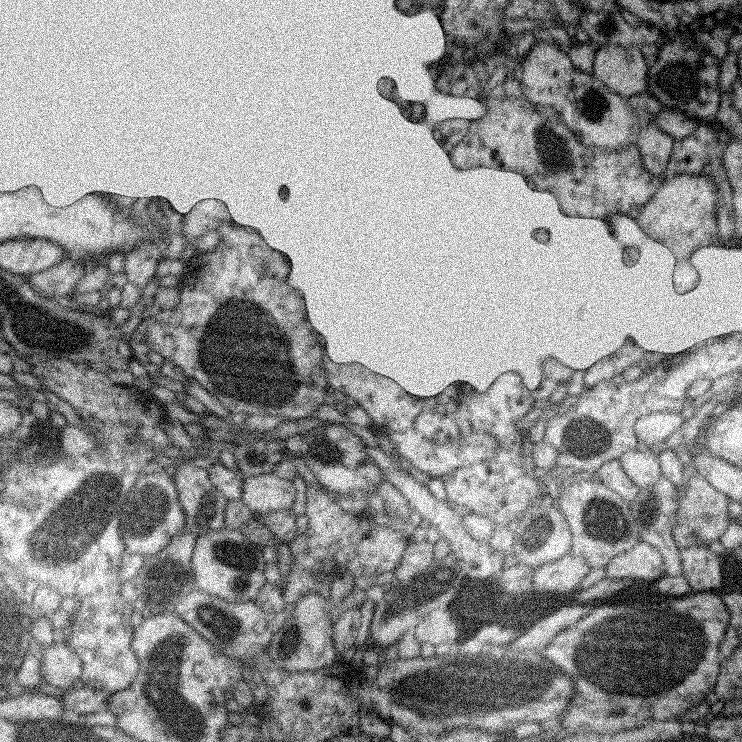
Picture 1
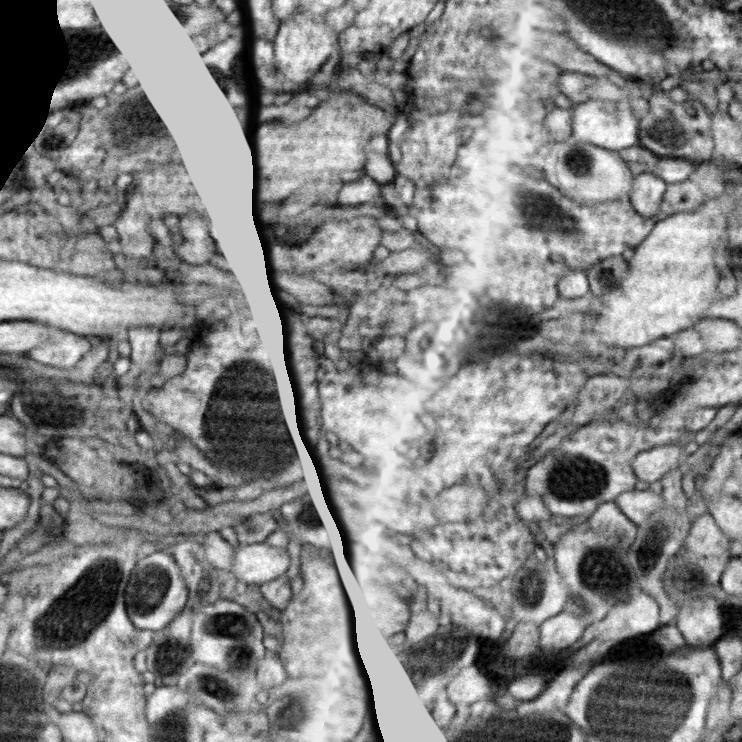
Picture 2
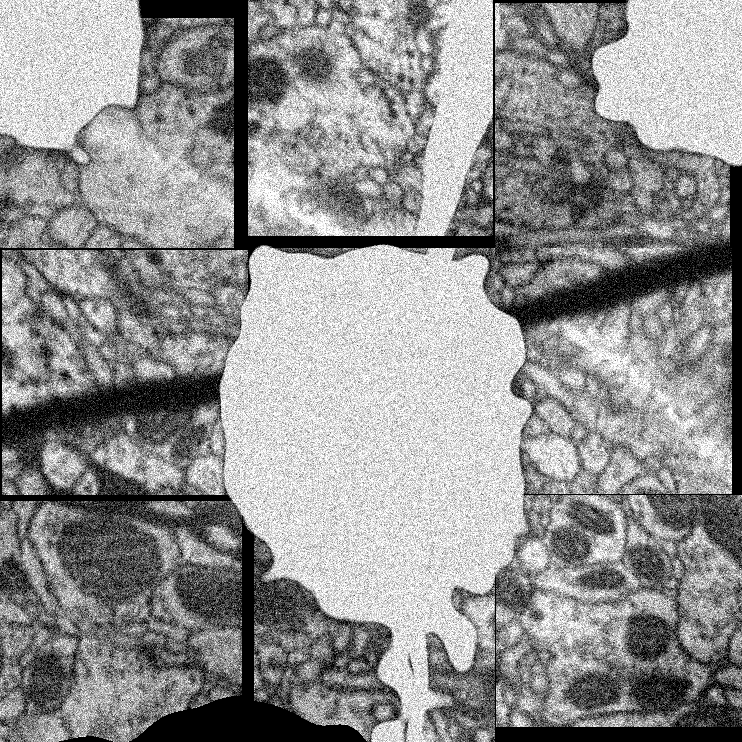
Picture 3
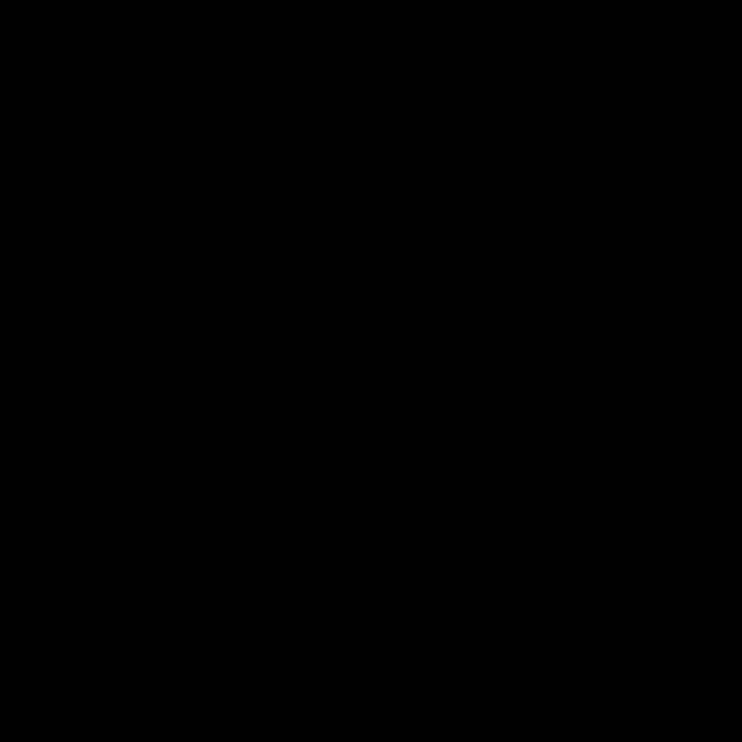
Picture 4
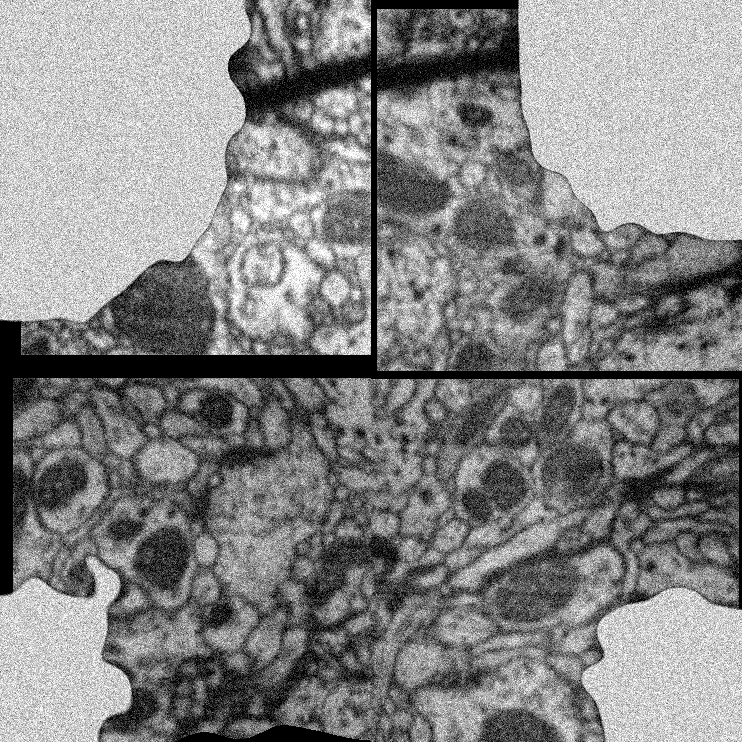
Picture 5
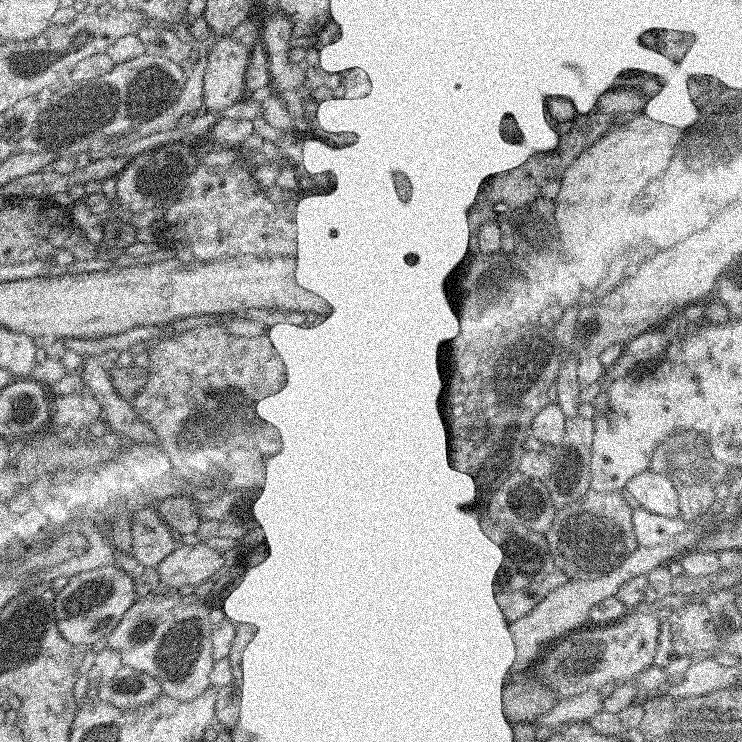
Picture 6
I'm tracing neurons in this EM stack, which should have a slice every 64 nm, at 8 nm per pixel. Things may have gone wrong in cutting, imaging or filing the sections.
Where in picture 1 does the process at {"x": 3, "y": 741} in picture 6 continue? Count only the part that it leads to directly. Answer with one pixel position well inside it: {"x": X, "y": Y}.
{"x": 61, "y": 668}

